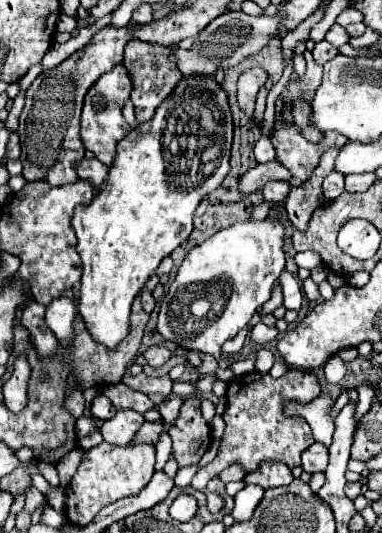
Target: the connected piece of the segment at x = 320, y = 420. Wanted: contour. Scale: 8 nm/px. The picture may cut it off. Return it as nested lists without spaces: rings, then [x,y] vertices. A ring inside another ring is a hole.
[[[322,392],[316,400],[310,404],[286,404],[286,414],[296,414],[308,420],[312,435],[316,442],[329,447],[332,444],[332,434],[334,434],[334,422],[332,422],[332,412],[334,408],[334,398],[330,392]]]

